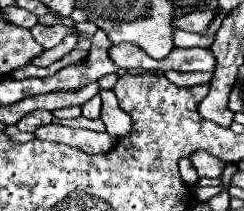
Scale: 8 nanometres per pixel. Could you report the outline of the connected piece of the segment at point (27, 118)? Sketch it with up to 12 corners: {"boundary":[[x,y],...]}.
{"boundary":[[48,111],[24,115],[16,127],[20,131],[36,131],[52,121]]}

